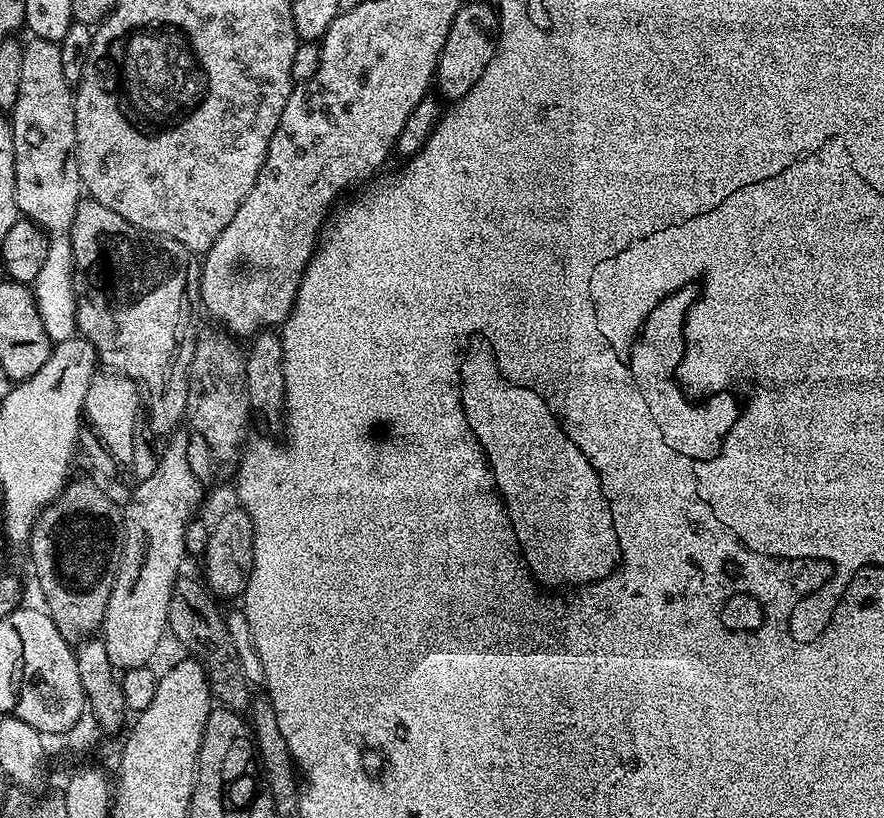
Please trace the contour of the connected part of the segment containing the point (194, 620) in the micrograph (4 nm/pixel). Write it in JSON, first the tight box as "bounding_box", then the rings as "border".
{"bounding_box":[167,574,248,713],"border":[[[184,574],[173,586],[167,631],[171,635],[176,635],[177,642],[188,651],[185,653],[202,666],[212,691],[213,701],[219,707],[243,713],[244,707],[248,704],[248,680],[244,677],[243,666],[240,665],[240,652],[232,641],[232,632],[228,629],[227,622],[220,617],[220,612],[216,609],[217,601],[213,593],[199,579],[197,580],[191,580]]]}

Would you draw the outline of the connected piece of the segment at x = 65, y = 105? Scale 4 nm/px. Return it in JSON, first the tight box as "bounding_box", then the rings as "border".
{"bounding_box":[10,38,82,234],"border":[[[35,38],[29,39],[29,44],[25,43],[22,48],[22,79],[18,85],[18,102],[14,102],[14,106],[10,109],[10,123],[12,125],[12,137],[14,138],[14,186],[16,187],[16,211],[25,220],[32,221],[38,228],[44,229],[48,234],[64,234],[69,231],[74,222],[74,210],[78,206],[78,202],[82,199],[82,185],[80,182],[80,171],[76,165],[75,159],[73,159],[76,150],[76,127],[74,126],[74,88],[73,85],[68,83],[66,78],[66,70],[62,70],[62,54],[60,53],[59,43],[55,40],[37,40]]]}

